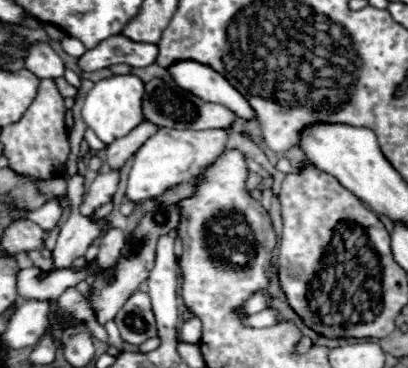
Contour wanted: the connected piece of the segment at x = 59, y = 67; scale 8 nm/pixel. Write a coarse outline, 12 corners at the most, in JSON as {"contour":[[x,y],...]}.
{"contour":[[48,42],[26,48],[24,66],[42,78],[64,76],[64,62]]}

